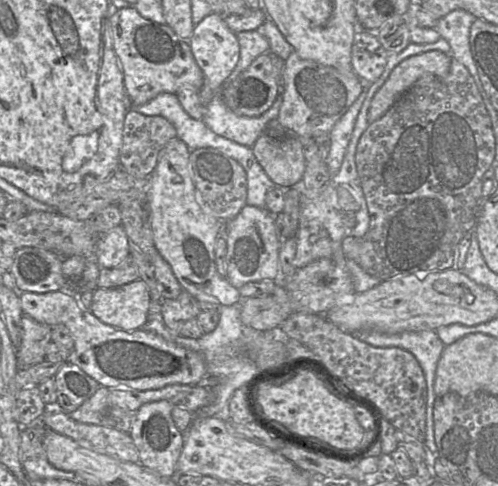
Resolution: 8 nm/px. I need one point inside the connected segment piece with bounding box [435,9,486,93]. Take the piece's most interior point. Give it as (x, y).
(454, 27)

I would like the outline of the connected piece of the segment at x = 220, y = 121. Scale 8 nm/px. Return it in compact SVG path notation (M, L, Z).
M279 85L278 96L267 111L257 117L246 117L235 114L226 106L219 89L206 106L202 121L215 134L240 145L252 147L258 137L266 131L268 123L277 119L282 95L282 85Z

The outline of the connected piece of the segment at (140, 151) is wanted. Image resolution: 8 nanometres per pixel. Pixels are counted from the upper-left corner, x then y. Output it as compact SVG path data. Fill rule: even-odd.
M131 108L125 116L122 130L120 165L139 180L147 180L155 170L164 146L177 137L175 127L162 116L150 116Z

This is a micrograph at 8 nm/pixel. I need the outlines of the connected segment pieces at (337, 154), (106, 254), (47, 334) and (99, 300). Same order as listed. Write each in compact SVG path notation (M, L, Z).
M365 87L357 100L351 105L348 111L338 120L329 132L331 147L326 158L326 163L331 176L339 170L343 162L345 152L352 137L357 116L361 110L365 98L367 97L366 93L367 88Z
M120 225L102 235L94 259L100 268L114 268L129 258L130 240Z
M27 315L21 320L22 340L16 348L17 368L28 369L45 361L45 350L51 340L51 326Z
M139 279L116 288L96 288L89 310L105 324L133 331L148 321L149 306L148 287Z

